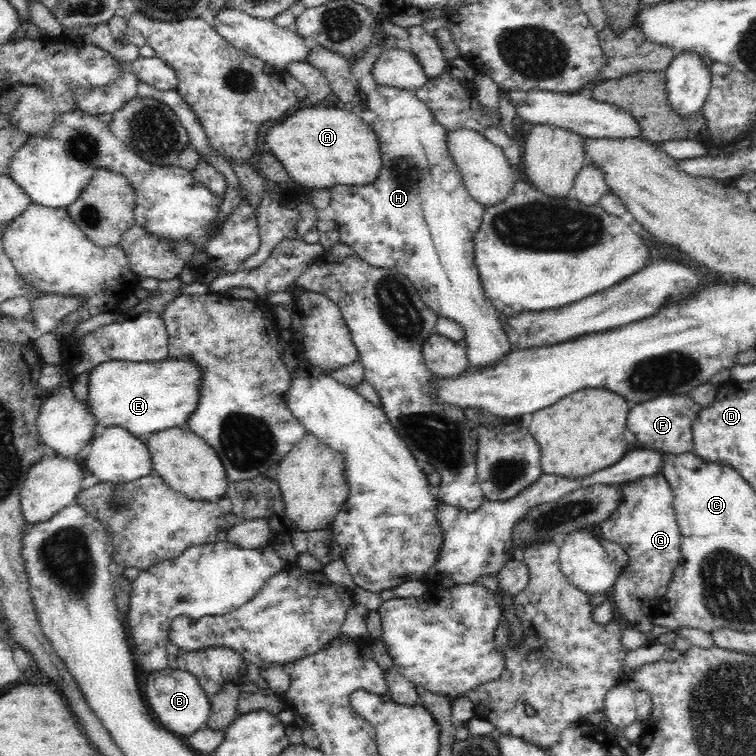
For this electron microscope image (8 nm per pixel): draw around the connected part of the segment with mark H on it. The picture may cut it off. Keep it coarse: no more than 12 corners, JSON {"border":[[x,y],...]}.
{"border":[[413,91],[365,98],[378,180],[330,188],[339,242],[511,352],[475,265],[485,208]]}

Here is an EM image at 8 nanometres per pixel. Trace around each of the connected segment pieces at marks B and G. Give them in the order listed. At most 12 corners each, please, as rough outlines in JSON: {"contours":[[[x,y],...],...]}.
{"contours":[[[158,670],[144,678],[162,728],[185,737],[212,706],[198,677]],[[662,473],[624,483],[598,524],[627,554],[609,593],[650,633],[681,557]]]}

